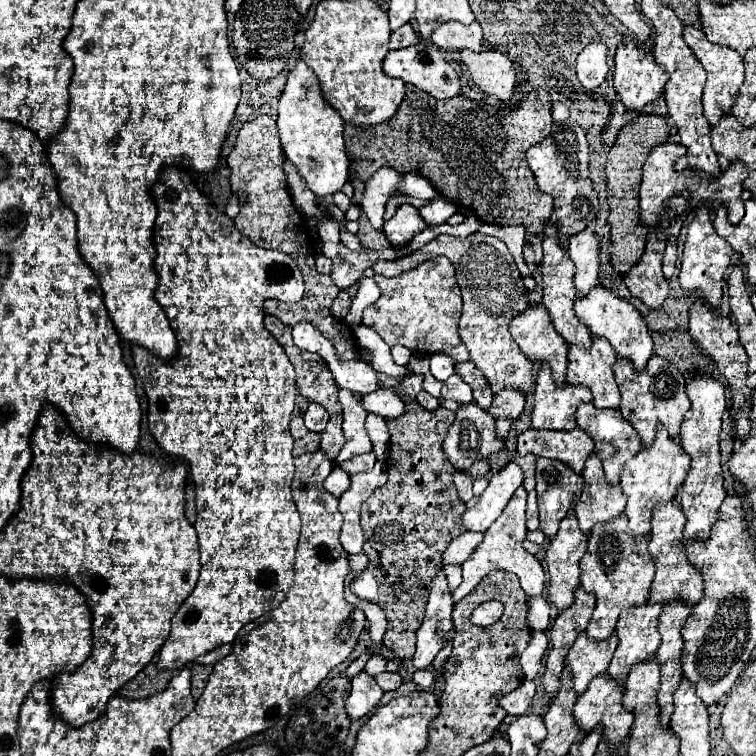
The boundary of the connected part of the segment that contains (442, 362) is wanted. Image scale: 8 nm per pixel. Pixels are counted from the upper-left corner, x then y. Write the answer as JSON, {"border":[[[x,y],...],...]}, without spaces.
{"border":[[[437,352],[437,354],[431,356],[431,374],[437,380],[445,382],[453,372],[455,372],[455,362],[453,362],[453,358],[449,354]]]}

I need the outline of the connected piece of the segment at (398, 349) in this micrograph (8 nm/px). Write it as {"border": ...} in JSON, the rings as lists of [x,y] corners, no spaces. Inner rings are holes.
{"border":[[[393,346],[393,348],[391,348],[391,356],[393,356],[395,364],[407,366],[407,362],[409,362],[409,358],[411,358],[411,352],[409,352],[407,348],[403,348],[403,346]]]}

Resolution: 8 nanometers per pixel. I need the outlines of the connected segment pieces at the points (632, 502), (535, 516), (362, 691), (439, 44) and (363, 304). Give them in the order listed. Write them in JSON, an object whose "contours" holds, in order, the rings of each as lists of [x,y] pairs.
{"contours":[[[[663,426],[657,428],[657,438],[649,448],[641,448],[635,458],[631,458],[621,472],[621,490],[627,496],[625,516],[629,520],[631,532],[639,536],[649,536],[651,532],[651,512],[659,502],[673,500],[679,486],[687,478],[689,456],[683,452],[679,440],[671,440]]],[[[529,492],[527,498],[527,528],[529,530],[537,530],[539,526],[539,512],[537,512],[537,494]]],[[[359,672],[351,680],[351,694],[345,704],[345,710],[351,722],[357,722],[359,718],[367,716],[379,704],[381,696],[383,696],[383,690],[375,682],[375,678],[369,676],[367,672]]],[[[457,22],[441,24],[433,32],[431,42],[439,50],[467,50],[467,48],[475,52],[483,50],[483,34],[479,24],[471,24],[471,26],[463,26]]],[[[361,278],[359,282],[359,290],[357,290],[357,296],[351,300],[351,308],[349,308],[349,314],[345,318],[345,322],[355,328],[361,324],[361,314],[367,306],[371,306],[377,298],[379,298],[379,286],[375,284],[373,278]]]]}

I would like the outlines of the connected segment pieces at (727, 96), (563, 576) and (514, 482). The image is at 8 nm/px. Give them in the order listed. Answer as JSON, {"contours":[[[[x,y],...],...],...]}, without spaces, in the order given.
{"contours":[[[[685,26],[685,42],[693,50],[697,60],[703,64],[703,68],[707,70],[707,82],[703,88],[703,116],[707,118],[707,122],[711,126],[715,126],[719,122],[719,118],[731,110],[731,106],[735,104],[735,100],[739,96],[739,88],[743,84],[743,58],[739,54],[731,52],[731,48],[711,44],[705,38],[703,30],[695,28],[695,26]]],[[[571,508],[571,512],[567,512],[565,520],[561,522],[559,526],[559,532],[557,536],[547,544],[547,570],[549,570],[549,602],[557,606],[557,610],[565,610],[571,606],[571,602],[575,600],[575,590],[579,588],[579,560],[581,556],[585,554],[587,550],[587,536],[583,536],[579,532],[579,526],[577,526],[577,518],[575,518],[575,512]]],[[[509,462],[501,468],[491,480],[487,490],[471,498],[463,512],[463,526],[465,530],[473,532],[487,532],[487,528],[497,520],[497,516],[507,506],[513,492],[523,484],[523,472],[515,462]]]]}

